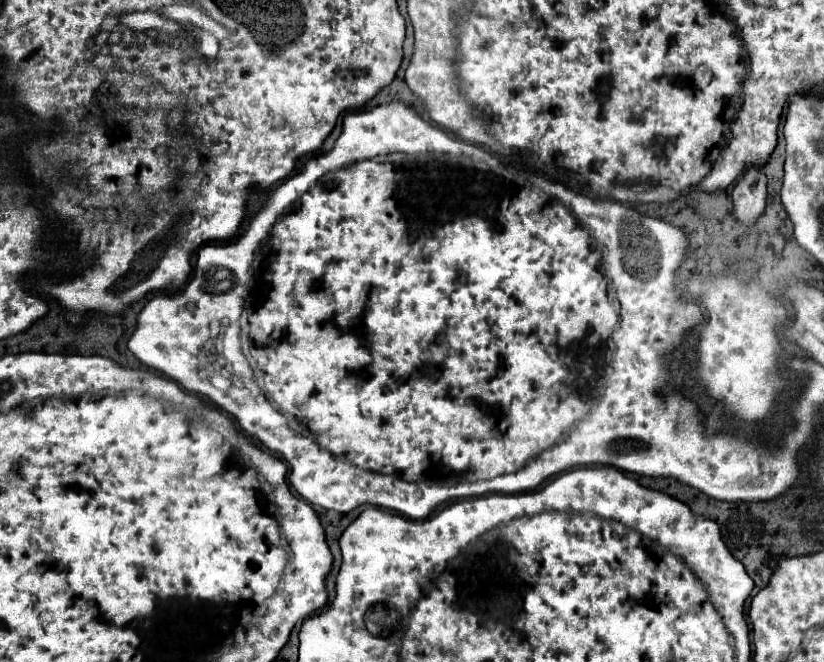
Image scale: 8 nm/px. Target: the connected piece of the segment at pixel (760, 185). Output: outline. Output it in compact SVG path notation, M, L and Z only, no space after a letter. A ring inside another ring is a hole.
M751 166L749 172L741 176L737 186L733 188L733 204L735 218L743 224L753 224L757 216L765 210L767 198L767 176L759 166Z

